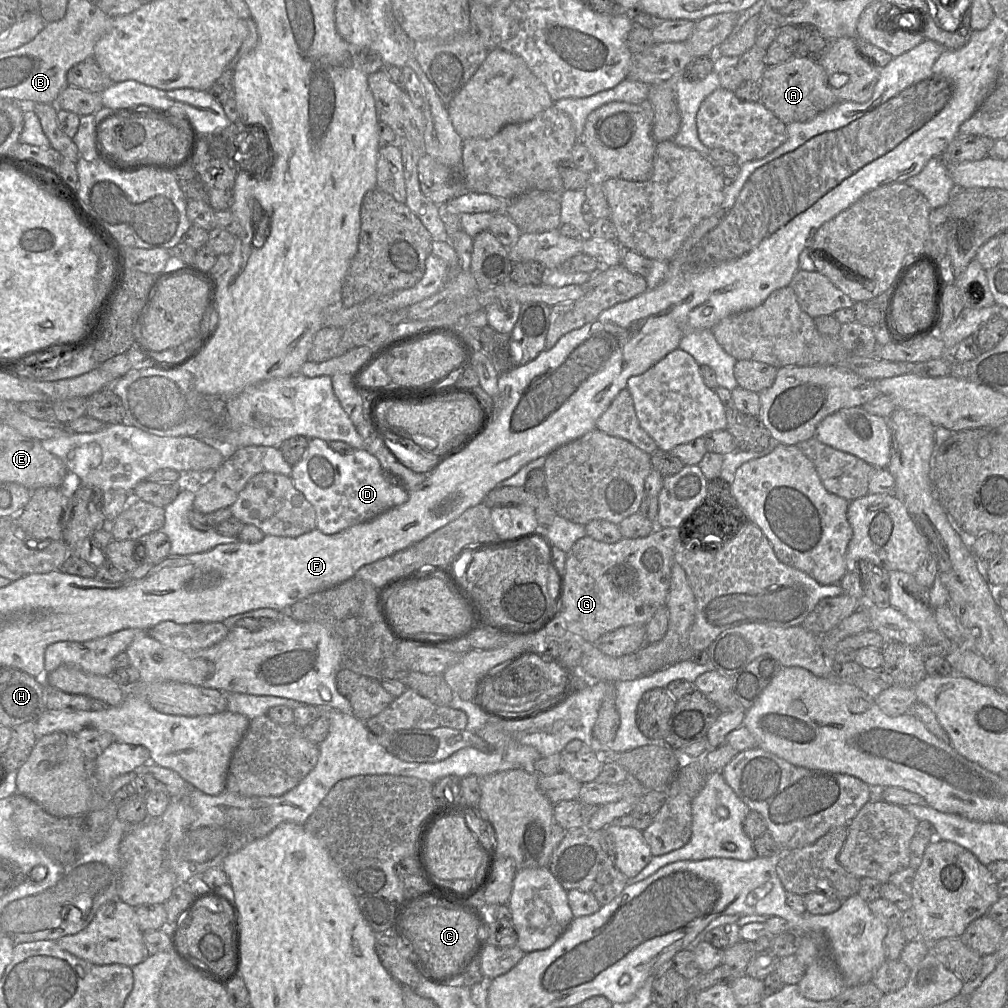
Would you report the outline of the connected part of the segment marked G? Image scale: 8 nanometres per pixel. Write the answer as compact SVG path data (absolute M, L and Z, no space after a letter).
M656 528L650 535L644 538L629 539L623 538L613 544L603 543L592 539L589 536L585 536L577 540L565 556L565 590L563 598L563 615L562 619L564 626L568 633L572 633L582 637L585 641L594 644L596 640L602 635L616 630L620 627L629 625L645 625L655 614L655 612L665 607L666 599L668 596L670 581L671 581L671 569L674 562L678 561L678 551L680 549L680 542L677 539L678 528Z

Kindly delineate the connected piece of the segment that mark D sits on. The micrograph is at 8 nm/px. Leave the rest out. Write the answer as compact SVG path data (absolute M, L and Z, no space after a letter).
M310 438L302 458L292 466L294 486L312 504L316 528L324 534L335 534L353 525L369 521L381 513L405 503L409 493L381 467L378 459L365 448L341 455L328 442Z

